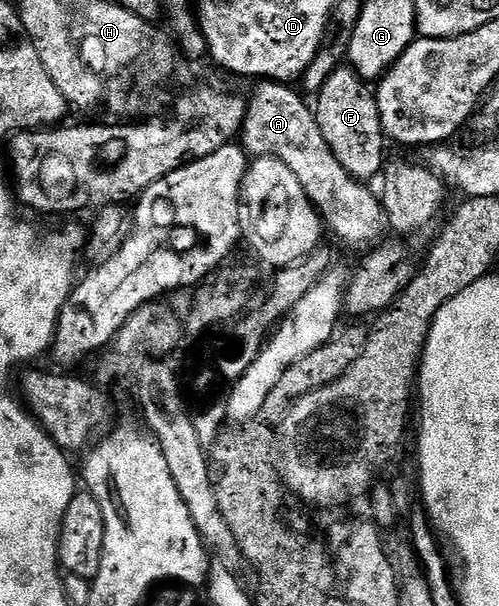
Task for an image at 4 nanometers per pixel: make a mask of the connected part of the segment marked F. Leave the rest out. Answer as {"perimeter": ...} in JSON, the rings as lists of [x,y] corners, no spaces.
{"perimeter":[[[340,65],[316,93],[312,110],[328,148],[354,179],[377,180],[384,171],[388,140],[382,130],[375,92],[350,65]]]}

